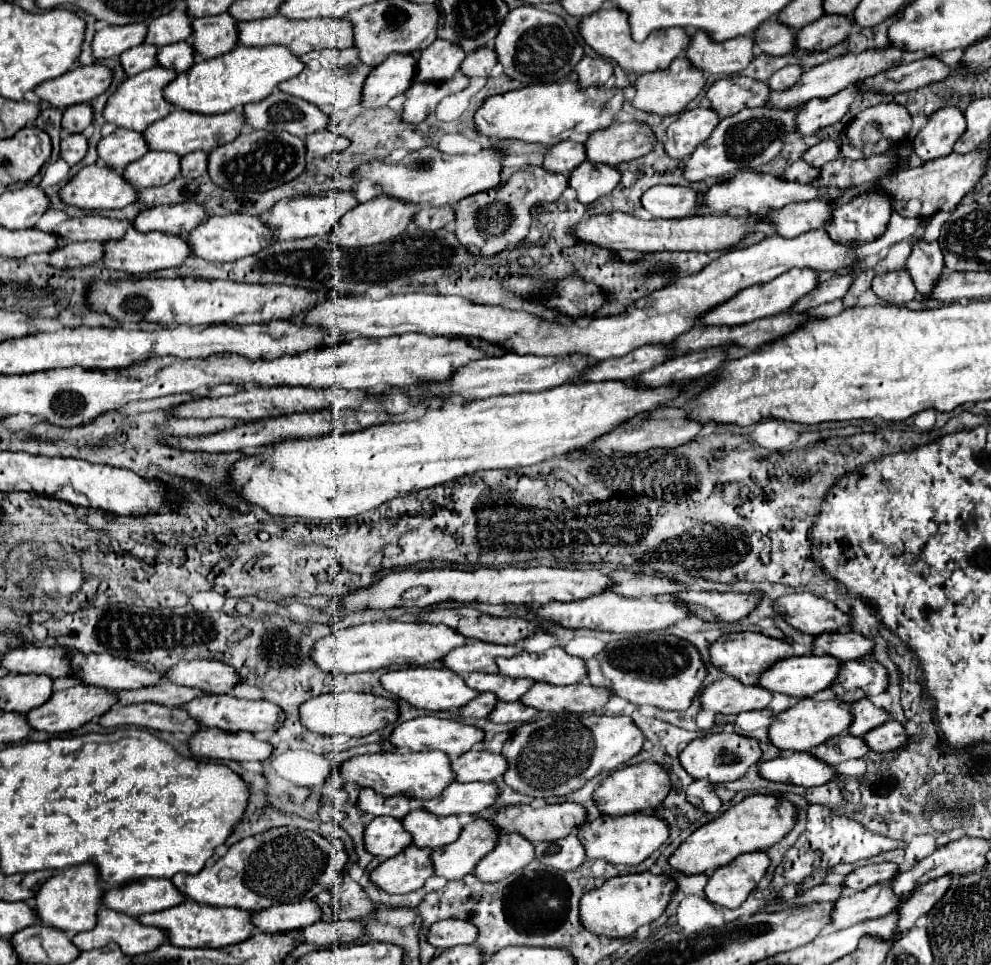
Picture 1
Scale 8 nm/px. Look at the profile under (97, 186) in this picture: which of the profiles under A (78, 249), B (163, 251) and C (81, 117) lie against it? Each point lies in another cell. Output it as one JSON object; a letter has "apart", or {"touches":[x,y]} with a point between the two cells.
{"A":"apart","B":"apart","C":"apart"}

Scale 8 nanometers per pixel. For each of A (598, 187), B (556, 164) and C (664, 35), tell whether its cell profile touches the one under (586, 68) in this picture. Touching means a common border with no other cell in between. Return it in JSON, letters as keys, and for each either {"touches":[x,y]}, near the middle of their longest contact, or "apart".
{"A":"apart","B":"apart","C":{"touches":[604,58]}}

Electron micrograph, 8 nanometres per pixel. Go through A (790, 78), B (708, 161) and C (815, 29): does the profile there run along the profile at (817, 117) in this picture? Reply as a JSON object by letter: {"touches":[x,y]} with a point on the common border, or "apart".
{"A":"apart","B":{"touches":[794,123]},"C":"apart"}

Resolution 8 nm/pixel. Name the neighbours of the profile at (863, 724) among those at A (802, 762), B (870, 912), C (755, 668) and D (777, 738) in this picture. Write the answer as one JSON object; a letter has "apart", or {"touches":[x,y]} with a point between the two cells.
{"A":"apart","B":"apart","C":"apart","D":{"touches":[850,719]}}

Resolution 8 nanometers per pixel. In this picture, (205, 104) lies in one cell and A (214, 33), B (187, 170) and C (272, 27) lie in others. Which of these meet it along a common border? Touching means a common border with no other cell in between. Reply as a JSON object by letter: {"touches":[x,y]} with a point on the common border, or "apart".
{"A":{"touches":[217,56]},"B":"apart","C":{"touches":[270,44]}}

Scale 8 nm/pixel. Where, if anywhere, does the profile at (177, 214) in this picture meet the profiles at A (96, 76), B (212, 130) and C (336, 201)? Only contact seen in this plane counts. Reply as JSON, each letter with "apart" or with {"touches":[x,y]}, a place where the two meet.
{"A":"apart","B":"apart","C":"apart"}

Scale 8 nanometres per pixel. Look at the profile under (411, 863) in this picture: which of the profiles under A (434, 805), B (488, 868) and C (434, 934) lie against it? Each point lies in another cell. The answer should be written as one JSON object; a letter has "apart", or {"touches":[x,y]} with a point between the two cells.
{"A":"apart","B":"apart","C":"apart"}

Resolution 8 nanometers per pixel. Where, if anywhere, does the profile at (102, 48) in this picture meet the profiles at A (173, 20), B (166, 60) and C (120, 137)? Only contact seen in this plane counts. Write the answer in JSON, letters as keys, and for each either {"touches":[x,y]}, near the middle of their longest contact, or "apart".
{"A":{"touches":[145,33]},"B":"apart","C":"apart"}

